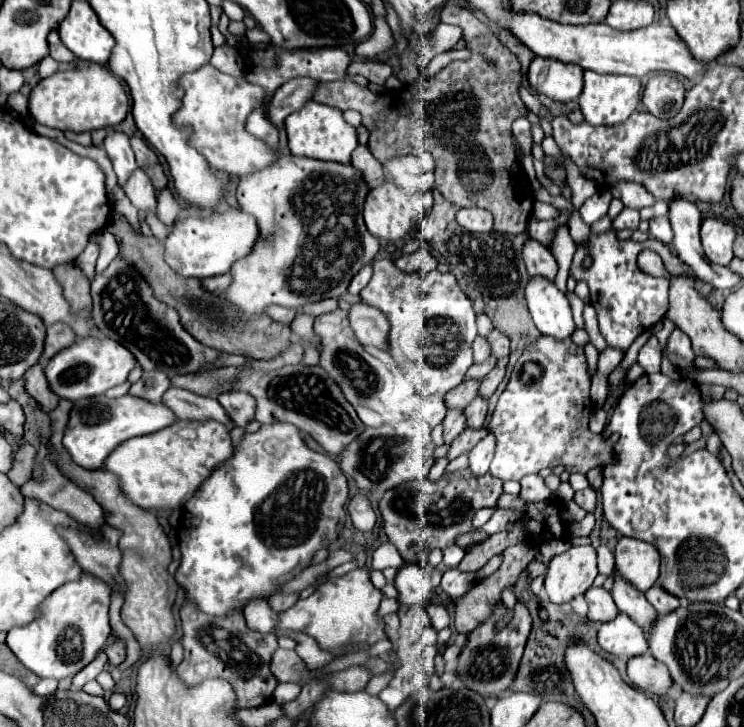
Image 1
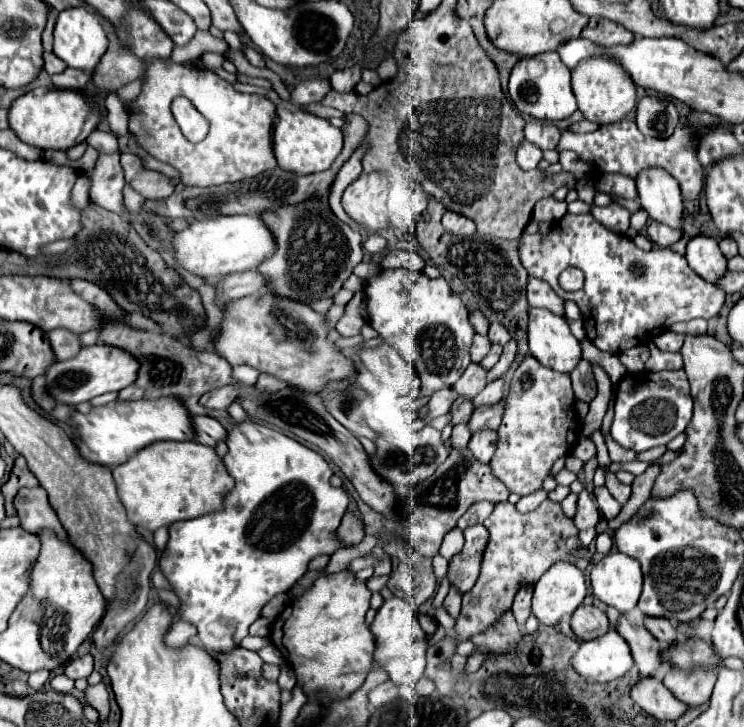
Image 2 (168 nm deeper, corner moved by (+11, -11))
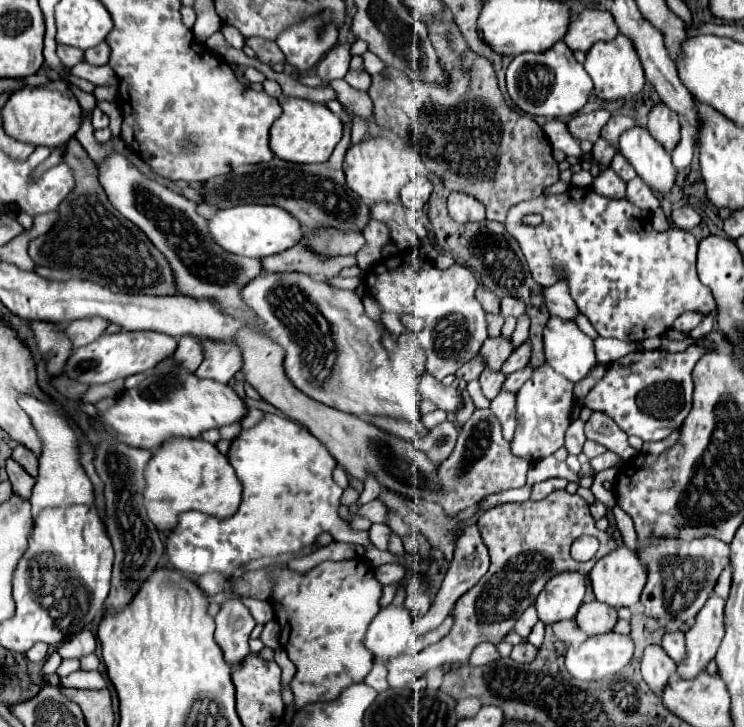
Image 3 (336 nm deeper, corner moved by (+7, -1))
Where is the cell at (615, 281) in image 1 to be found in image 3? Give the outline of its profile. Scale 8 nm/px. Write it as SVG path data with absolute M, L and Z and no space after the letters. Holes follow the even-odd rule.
M569 186L565 192L561 194L547 194L547 196L537 196L537 198L531 198L531 200L525 200L521 204L515 204L511 206L511 210L507 212L507 218L505 218L505 230L519 242L521 246L521 252L529 264L529 272L533 276L533 280L547 288L547 286L553 286L559 278L559 274L563 278L569 280L569 288L571 288L571 296L573 300L577 302L579 310L583 316L589 318L589 322L595 326L595 330L599 332L599 336L605 336L605 338L617 338L617 340L627 340L627 342L641 342L645 338L659 338L663 336L671 326L673 322L683 314L683 312L713 312L715 310L715 300L709 292L707 286L701 284L699 276L697 276L697 270L695 270L695 258L697 258L697 246L699 242L695 240L695 236L687 230L681 230L681 228L669 228L665 232L657 232L653 226L651 226L651 212L647 210L641 210L637 208L633 202L629 202L629 198L605 198L601 194L595 194L593 188L575 188L575 186ZM529 212L535 212L535 214L541 214L543 216L543 222L539 226L523 226L521 224L521 218Z

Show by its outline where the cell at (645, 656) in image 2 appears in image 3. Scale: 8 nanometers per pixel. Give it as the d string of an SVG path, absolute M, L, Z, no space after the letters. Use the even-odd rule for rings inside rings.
M649 646L645 650L643 660L641 660L641 674L643 674L643 680L649 684L649 688L657 696L661 696L663 686L669 684L675 672L677 672L677 664L669 660L669 656L665 654L661 646Z

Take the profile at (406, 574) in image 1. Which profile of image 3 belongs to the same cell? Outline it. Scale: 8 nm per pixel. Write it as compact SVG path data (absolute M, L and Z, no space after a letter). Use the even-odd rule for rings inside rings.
M385 606L371 620L363 644L383 662L389 662L395 656L405 654L411 632L415 630L415 620L405 606Z

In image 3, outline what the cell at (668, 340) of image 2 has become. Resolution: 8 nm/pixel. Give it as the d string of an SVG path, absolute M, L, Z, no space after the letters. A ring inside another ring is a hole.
M685 312L685 314L681 314L681 316L675 320L673 328L675 328L675 330L681 330L681 332L691 332L691 330L693 330L701 320L703 320L703 316L705 316L705 314Z

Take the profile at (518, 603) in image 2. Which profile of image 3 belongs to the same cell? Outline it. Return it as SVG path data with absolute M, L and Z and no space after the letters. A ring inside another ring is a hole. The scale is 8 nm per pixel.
M529 606L529 608L521 614L521 618L517 620L517 624L515 624L515 632L521 634L521 636L529 636L529 632L533 630L535 624L537 624L537 612L535 612L533 606Z

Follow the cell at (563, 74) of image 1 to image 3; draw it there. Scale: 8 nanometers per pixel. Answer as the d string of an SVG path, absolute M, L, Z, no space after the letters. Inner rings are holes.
M557 42L545 52L523 52L515 56L507 68L507 90L511 100L523 112L531 116L561 118L579 112L587 104L593 82L583 66L573 58L573 52L563 42Z

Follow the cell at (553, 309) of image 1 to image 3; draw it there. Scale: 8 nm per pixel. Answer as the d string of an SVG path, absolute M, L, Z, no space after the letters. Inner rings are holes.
M553 316L545 326L543 340L547 364L573 384L587 378L597 366L593 340L575 322Z

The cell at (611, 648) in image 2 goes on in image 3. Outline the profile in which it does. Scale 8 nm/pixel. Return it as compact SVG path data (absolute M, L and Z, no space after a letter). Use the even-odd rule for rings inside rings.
M615 632L587 638L579 646L569 646L565 654L567 672L585 682L611 678L633 658L633 642L629 636Z

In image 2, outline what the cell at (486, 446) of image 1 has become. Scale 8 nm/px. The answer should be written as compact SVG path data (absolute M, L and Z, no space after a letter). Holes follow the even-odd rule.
M479 430L471 436L469 450L473 452L475 460L479 460L481 464L487 464L495 452L495 442L497 442L495 430Z

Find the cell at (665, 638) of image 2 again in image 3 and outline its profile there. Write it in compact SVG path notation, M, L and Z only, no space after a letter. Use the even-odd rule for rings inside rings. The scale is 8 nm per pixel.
M683 632L665 634L661 646L667 652L667 656L673 658L677 664L681 664L685 660L685 634Z

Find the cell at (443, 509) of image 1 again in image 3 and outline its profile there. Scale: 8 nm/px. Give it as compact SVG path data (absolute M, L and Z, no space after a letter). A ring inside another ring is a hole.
M475 410L459 432L453 454L439 464L439 478L443 482L441 504L449 516L455 516L489 494L525 486L527 470L529 462L525 462L525 458L517 458L511 452L509 440L503 438L501 424L497 422L497 418L493 418L491 410Z

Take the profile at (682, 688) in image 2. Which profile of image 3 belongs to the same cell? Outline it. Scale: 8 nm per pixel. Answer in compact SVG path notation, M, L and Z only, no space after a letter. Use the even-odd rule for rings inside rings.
M711 594L703 610L697 614L697 622L685 634L687 658L683 664L677 666L677 674L681 678L695 678L699 672L705 670L707 662L715 658L721 638L725 634L723 608L725 600L717 594Z

